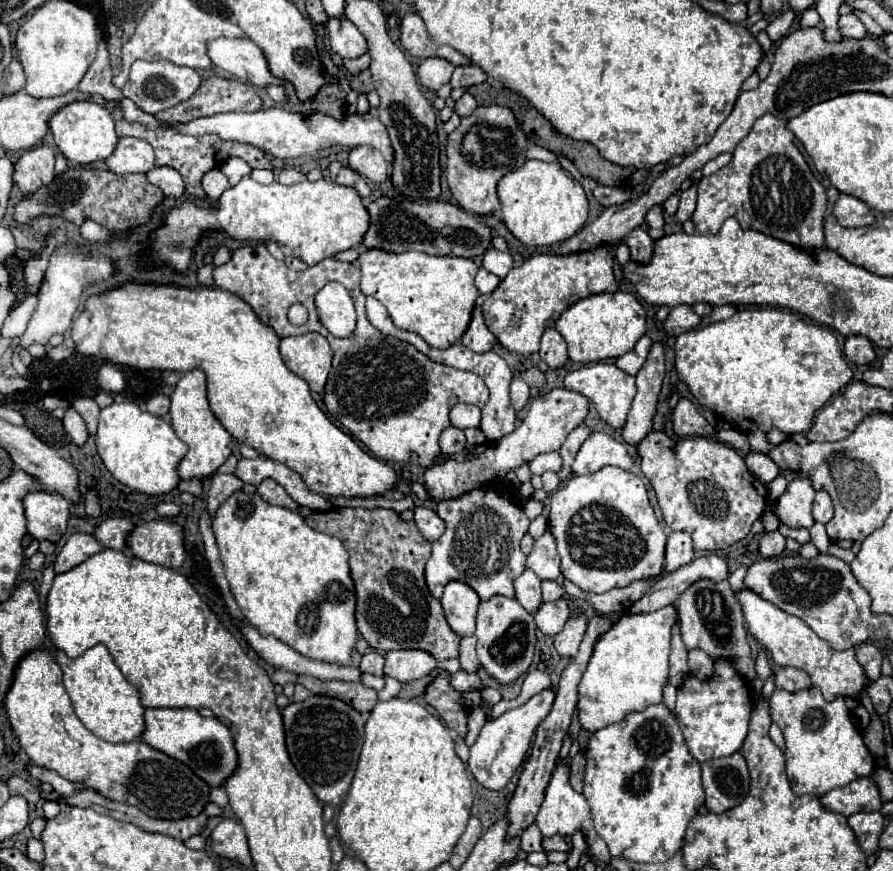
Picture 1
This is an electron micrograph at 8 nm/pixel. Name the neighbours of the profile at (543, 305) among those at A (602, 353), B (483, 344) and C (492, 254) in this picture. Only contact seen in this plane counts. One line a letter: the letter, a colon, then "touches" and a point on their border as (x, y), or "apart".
A: touches (580, 299)
B: touches (485, 323)
C: touches (507, 272)

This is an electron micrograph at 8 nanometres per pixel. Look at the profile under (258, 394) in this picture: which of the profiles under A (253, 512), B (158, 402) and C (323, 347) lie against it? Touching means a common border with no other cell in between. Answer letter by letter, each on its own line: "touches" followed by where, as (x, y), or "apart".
A: apart
B: apart
C: touches (290, 369)

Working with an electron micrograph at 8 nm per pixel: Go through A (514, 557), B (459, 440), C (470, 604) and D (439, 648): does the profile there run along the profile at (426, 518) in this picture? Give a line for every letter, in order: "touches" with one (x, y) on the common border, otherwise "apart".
A: touches (443, 521)
B: apart
C: apart
D: touches (420, 531)

